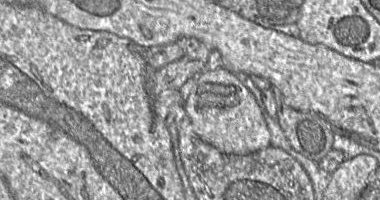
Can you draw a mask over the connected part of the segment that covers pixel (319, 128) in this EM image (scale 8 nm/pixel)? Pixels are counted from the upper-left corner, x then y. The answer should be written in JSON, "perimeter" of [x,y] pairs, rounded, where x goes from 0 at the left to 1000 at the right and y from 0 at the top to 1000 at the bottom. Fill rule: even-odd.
{"perimeter":[[[716,425],[713,450],[729,520],[729,610],[750,685],[782,760],[839,815],[876,740],[882,665],[850,595],[747,520],[729,435]]]}

